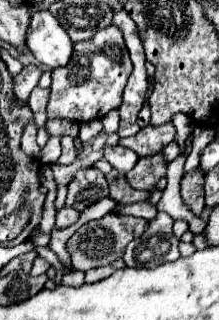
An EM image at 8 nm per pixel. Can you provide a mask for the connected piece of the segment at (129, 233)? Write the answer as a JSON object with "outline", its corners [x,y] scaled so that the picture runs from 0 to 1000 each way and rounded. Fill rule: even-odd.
{"outline":[[[493,666],[466,684],[438,684],[438,691],[374,703],[301,759],[301,778],[329,803],[338,841],[402,847],[429,834],[502,828],[530,809],[557,809],[575,766],[603,747],[639,741],[639,728],[658,722],[658,703],[667,703],[667,684],[630,684],[630,678],[594,678],[594,672],[539,672],[539,666]]]}

